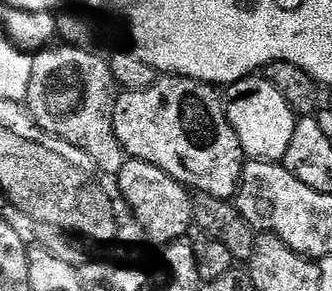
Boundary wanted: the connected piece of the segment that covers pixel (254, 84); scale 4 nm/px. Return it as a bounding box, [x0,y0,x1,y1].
[227,75,297,162]

